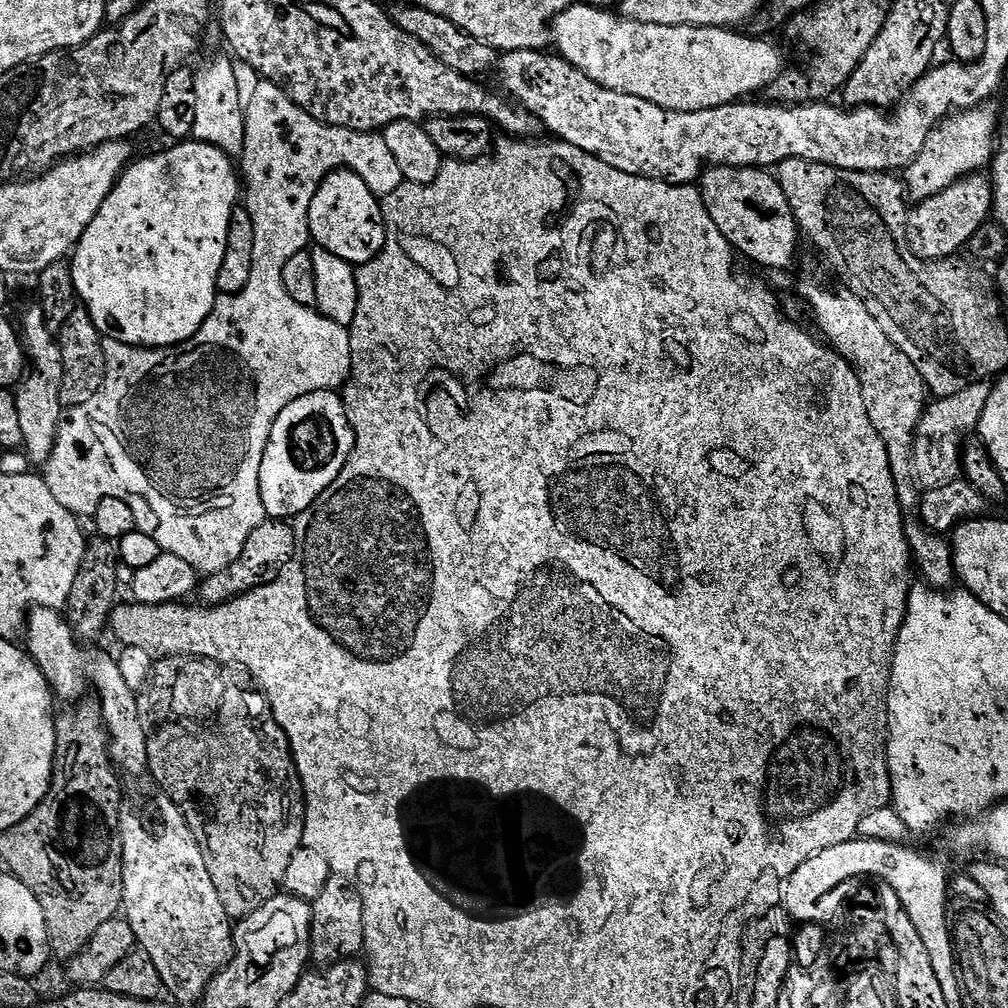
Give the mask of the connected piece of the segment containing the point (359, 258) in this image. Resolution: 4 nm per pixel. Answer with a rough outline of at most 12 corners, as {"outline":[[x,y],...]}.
{"outline":[[331,172],[308,231],[346,263],[386,242],[381,197],[358,174]]}

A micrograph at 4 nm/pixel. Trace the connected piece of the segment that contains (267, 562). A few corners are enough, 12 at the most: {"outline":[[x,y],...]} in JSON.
{"outline":[[266,518],[226,570],[203,577],[208,606],[274,582],[296,553],[291,523]]}

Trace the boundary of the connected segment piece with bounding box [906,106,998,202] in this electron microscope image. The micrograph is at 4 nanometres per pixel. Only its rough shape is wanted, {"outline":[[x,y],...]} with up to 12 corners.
{"outline":[[957,111],[906,170],[919,202],[991,161],[998,112]]}

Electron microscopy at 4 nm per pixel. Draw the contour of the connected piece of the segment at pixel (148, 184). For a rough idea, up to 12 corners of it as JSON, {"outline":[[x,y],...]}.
{"outline":[[233,157],[129,163],[70,256],[101,337],[169,348],[216,304]]}

